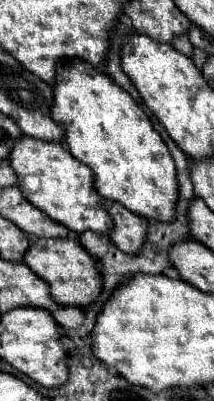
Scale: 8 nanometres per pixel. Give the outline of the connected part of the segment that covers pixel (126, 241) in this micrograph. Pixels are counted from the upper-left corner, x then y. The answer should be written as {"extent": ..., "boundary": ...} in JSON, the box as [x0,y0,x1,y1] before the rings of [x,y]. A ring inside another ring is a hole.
{"extent":[106,201,146,253],"boundary":[[[112,201],[106,211],[114,223],[112,233],[108,233],[110,241],[124,253],[140,251],[140,245],[142,245],[144,235],[146,235],[144,221],[116,201]]]}

